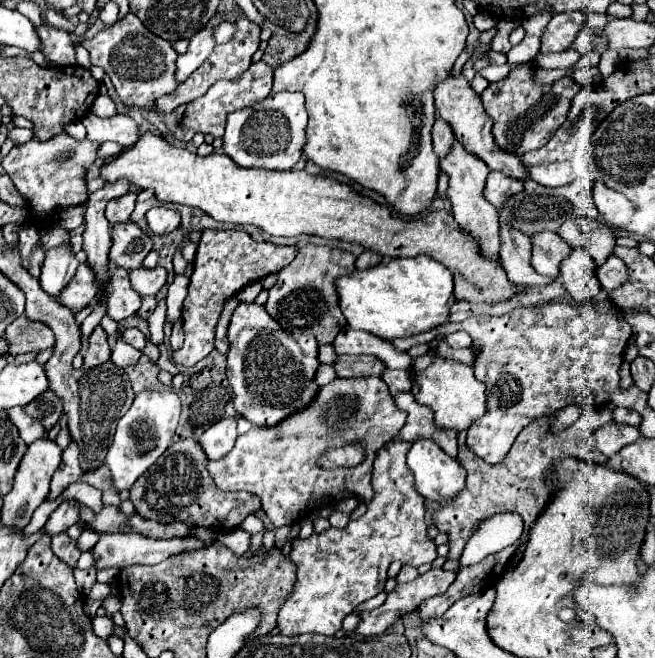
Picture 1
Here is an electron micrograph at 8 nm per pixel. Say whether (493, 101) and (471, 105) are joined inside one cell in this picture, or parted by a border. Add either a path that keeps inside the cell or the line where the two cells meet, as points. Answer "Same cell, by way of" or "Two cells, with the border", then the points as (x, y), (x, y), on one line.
Two cells, with the border (480, 95), (486, 113), (493, 119), (491, 132), (497, 148), (502, 149), (506, 153), (516, 154), (521, 158)

